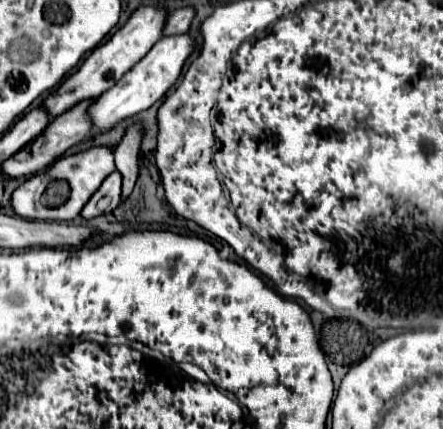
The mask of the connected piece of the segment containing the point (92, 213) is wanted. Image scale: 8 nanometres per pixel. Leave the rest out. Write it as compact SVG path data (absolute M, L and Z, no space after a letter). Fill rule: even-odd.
M113 171L111 175L105 177L103 185L89 199L89 203L81 211L81 217L91 219L101 213L111 213L119 203L121 203L121 175L119 171Z

